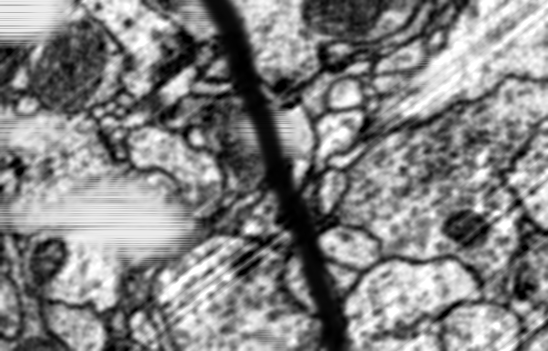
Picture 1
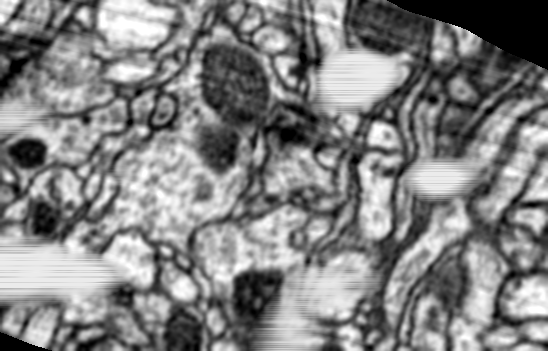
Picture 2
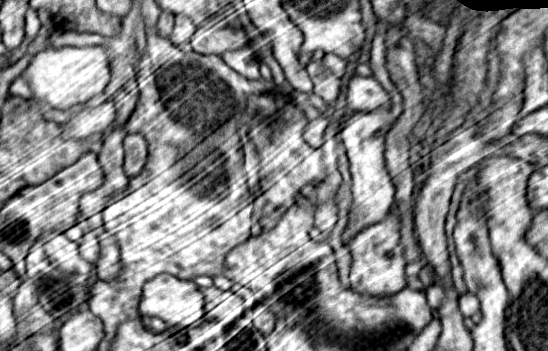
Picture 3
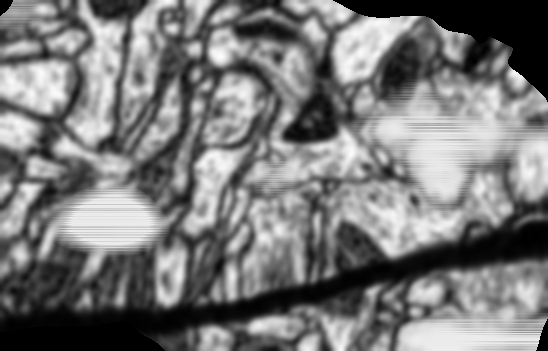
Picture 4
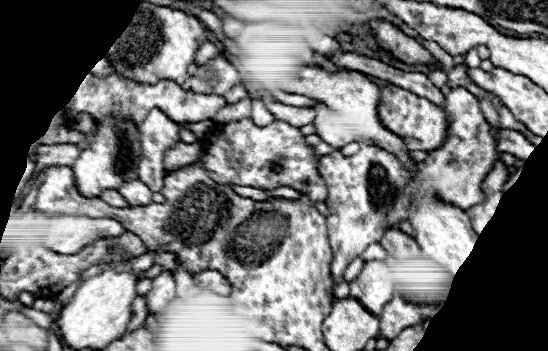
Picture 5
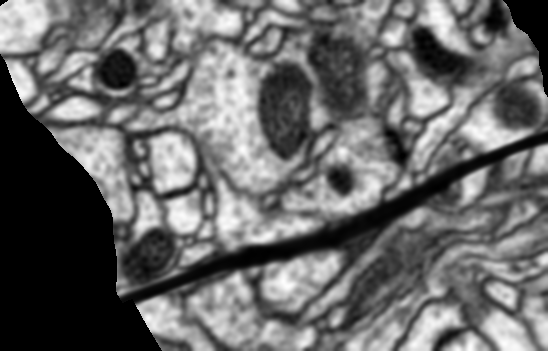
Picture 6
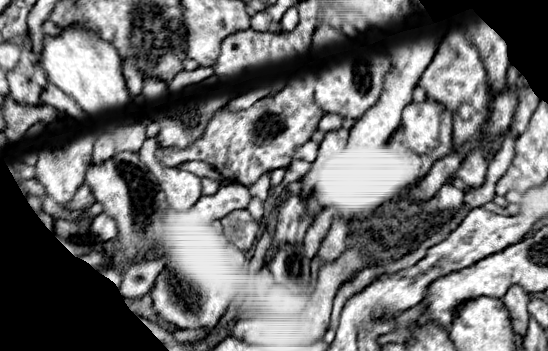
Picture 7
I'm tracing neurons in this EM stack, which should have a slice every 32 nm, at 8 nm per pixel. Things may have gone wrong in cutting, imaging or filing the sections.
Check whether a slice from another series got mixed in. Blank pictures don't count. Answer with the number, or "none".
1

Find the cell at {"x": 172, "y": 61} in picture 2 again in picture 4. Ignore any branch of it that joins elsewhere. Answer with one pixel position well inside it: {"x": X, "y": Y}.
{"x": 391, "y": 298}

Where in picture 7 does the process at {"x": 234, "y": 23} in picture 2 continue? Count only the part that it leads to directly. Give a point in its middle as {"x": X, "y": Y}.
{"x": 105, "y": 149}

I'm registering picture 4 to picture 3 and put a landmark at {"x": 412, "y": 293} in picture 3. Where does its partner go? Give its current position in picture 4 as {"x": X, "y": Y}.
{"x": 216, "y": 62}

